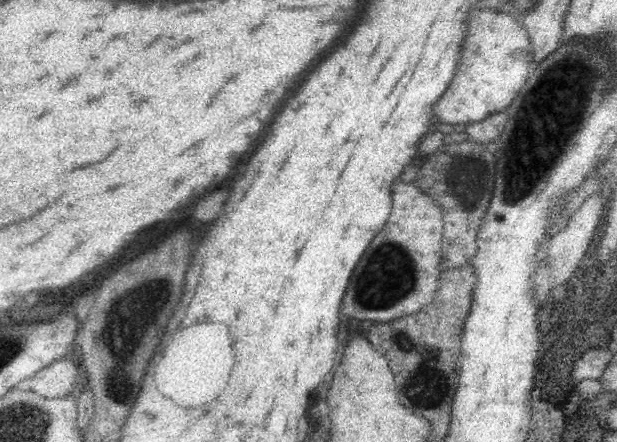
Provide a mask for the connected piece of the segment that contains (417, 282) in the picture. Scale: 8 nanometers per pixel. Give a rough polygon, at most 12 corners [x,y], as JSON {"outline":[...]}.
{"outline":[[414,184],[352,273],[340,312],[391,321],[439,290],[442,211]]}

